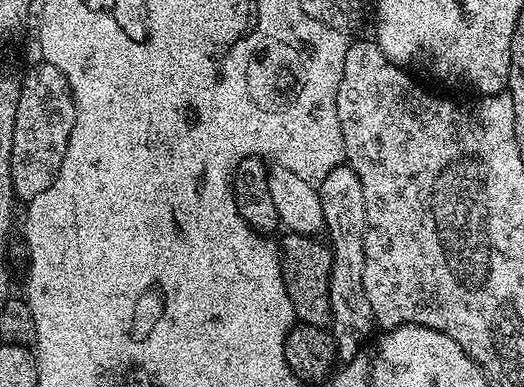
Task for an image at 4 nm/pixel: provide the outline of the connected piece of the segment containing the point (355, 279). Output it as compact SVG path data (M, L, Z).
M348 165L331 169L331 173L323 177L319 190L323 201L325 231L329 235L327 243L333 252L333 268L329 278L331 334L337 347L338 360L348 361L359 354L361 342L375 331L371 301L367 301L367 293L363 293L363 237L367 208L363 206L363 185Z

